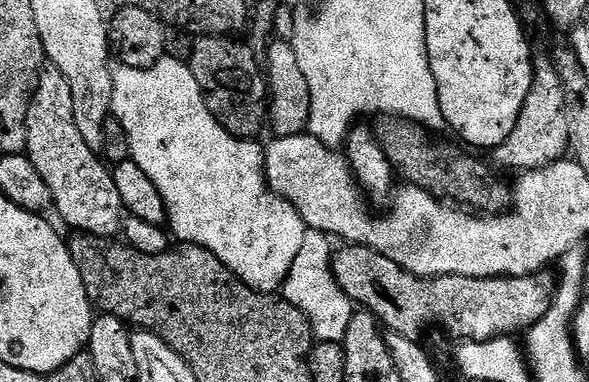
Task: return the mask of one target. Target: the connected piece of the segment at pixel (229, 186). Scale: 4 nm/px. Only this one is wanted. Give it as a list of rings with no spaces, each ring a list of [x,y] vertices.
[[[161,61],[159,62],[155,67],[150,68],[130,68],[123,65],[117,66],[115,70],[112,72],[112,115],[120,122],[122,125],[122,129],[125,131],[126,134],[128,134],[128,153],[130,156],[130,159],[137,163],[138,167],[145,171],[146,175],[150,177],[150,181],[154,183],[154,185],[157,187],[158,193],[161,195],[161,197],[164,199],[164,205],[165,209],[167,211],[167,226],[172,226],[172,231],[174,234],[177,235],[179,242],[184,245],[191,245],[193,247],[205,247],[207,251],[210,253],[214,253],[214,257],[218,257],[218,261],[222,261],[222,265],[226,265],[231,269],[231,271],[237,275],[240,280],[243,281],[244,284],[246,284],[247,287],[250,289],[254,289],[255,291],[261,292],[261,293],[272,293],[275,292],[275,287],[277,290],[278,287],[278,279],[276,283],[276,259],[280,259],[284,255],[284,251],[288,251],[288,253],[295,252],[297,246],[298,246],[298,235],[296,239],[296,227],[303,228],[305,226],[305,221],[302,216],[300,216],[299,211],[296,210],[296,206],[294,206],[292,203],[288,202],[287,199],[281,199],[277,197],[275,194],[270,193],[270,188],[268,185],[268,180],[266,178],[266,151],[263,146],[259,147],[259,142],[250,140],[250,139],[240,139],[237,137],[237,135],[232,135],[227,131],[225,127],[223,127],[220,122],[214,117],[214,113],[208,108],[206,105],[206,101],[204,100],[204,90],[198,85],[198,81],[194,77],[194,73],[192,72],[191,66],[187,62],[184,62],[180,64],[177,69],[168,61]]]

